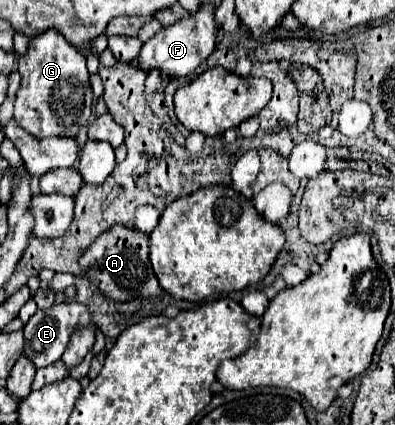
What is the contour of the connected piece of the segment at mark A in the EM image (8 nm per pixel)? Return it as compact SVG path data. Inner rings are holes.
M112 227L96 239L88 251L80 257L82 271L100 291L118 301L132 301L138 297L158 297L162 293L160 283L154 279L154 271L148 259L148 235L128 227Z

